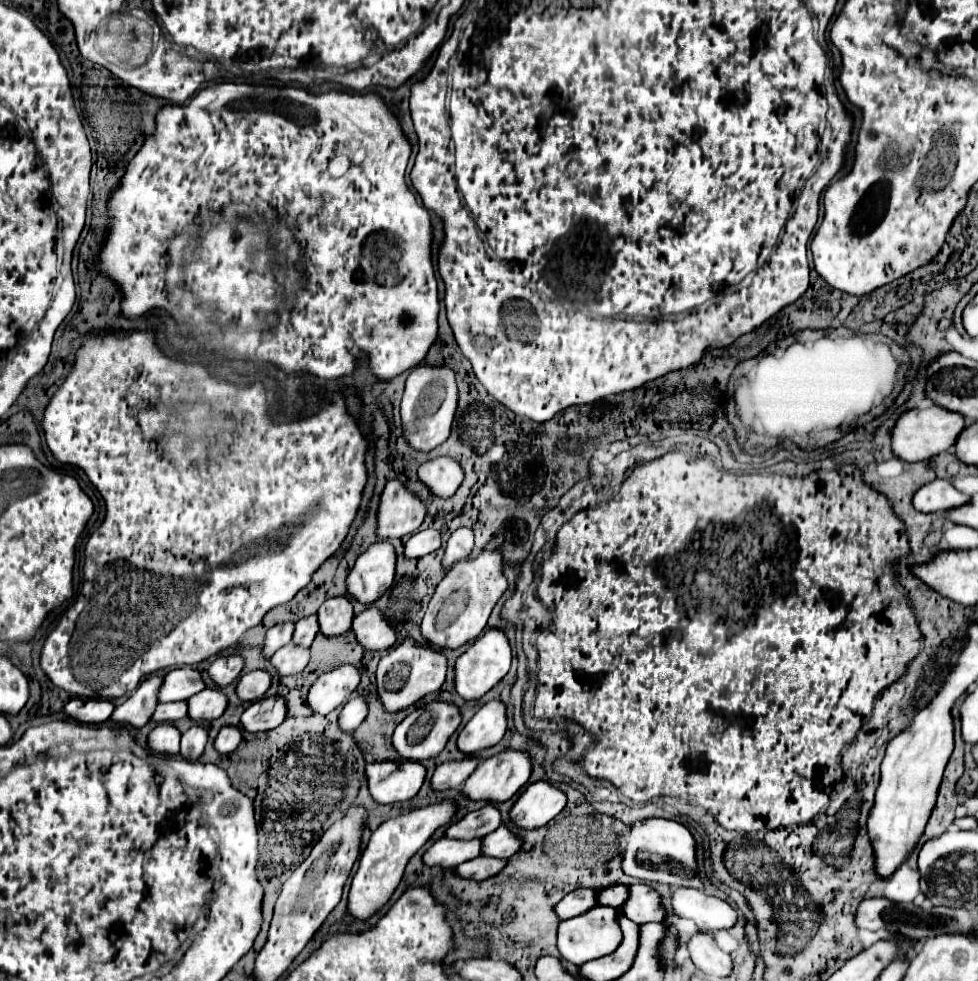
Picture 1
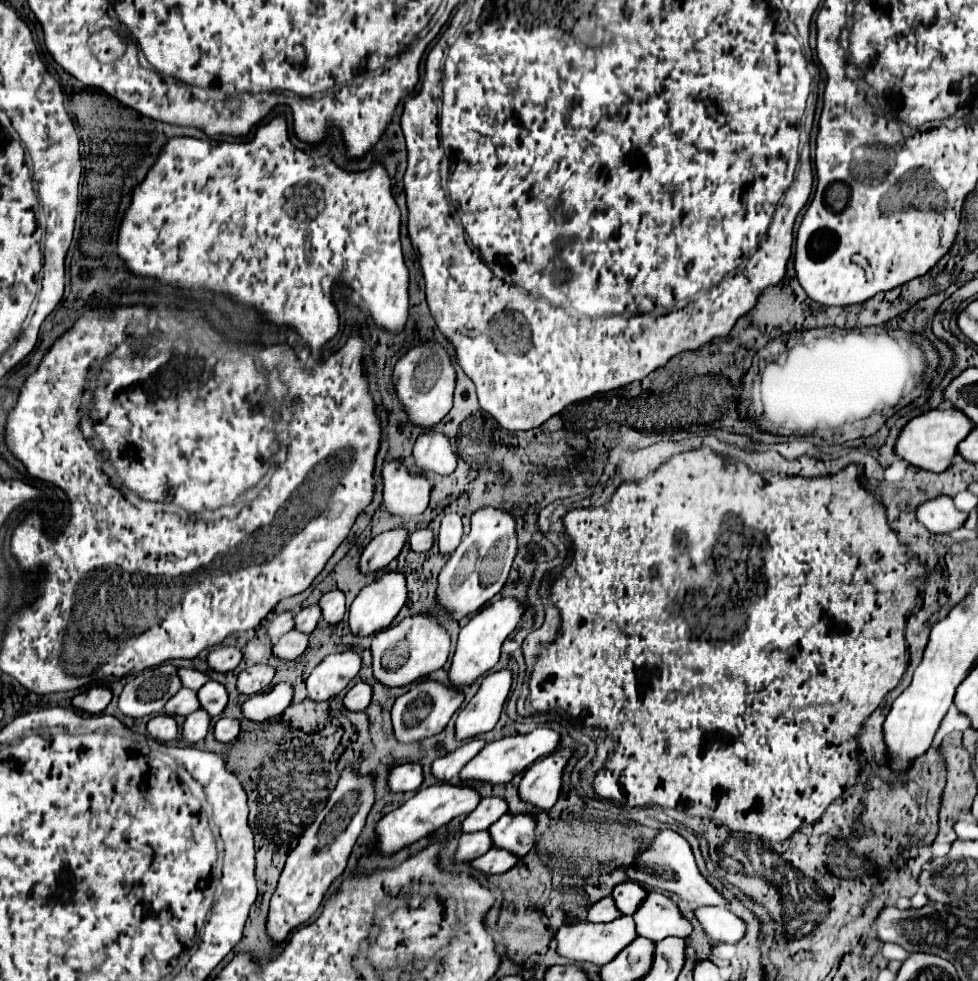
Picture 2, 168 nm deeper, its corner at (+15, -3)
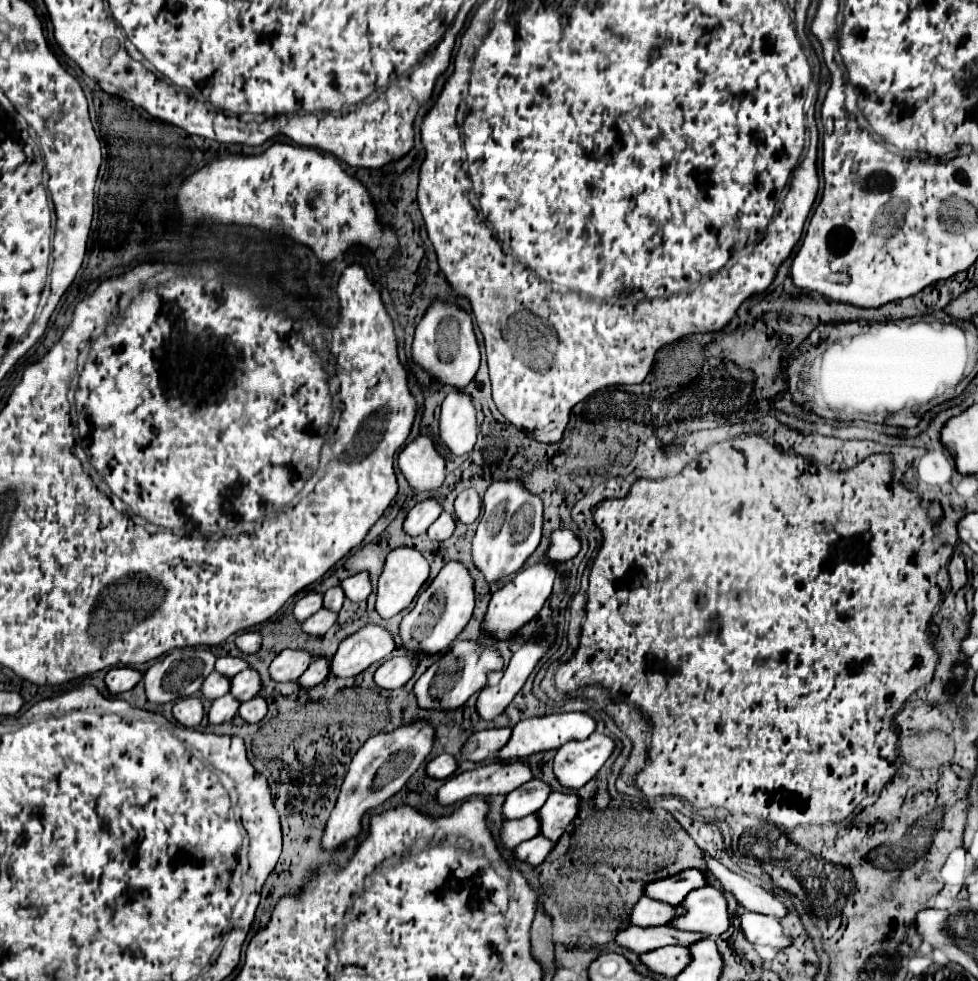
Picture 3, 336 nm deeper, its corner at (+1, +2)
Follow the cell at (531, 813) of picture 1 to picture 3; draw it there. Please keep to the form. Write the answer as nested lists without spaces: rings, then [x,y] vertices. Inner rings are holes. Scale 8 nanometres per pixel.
[[[592,733],[584,741],[570,741],[556,751],[554,775],[562,787],[580,789],[598,773],[612,751],[614,741],[600,733]]]

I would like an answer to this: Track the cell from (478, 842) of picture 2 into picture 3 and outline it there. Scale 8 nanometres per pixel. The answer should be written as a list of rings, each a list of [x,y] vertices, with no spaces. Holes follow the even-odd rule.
[[[528,815],[524,819],[504,821],[500,829],[500,841],[506,849],[514,849],[516,845],[520,845],[526,839],[532,839],[534,835],[538,835],[538,821],[534,815]]]

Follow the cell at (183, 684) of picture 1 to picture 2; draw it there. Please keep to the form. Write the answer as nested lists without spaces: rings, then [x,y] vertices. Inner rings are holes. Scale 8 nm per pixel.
[[[180,668],[178,676],[184,682],[184,686],[192,688],[192,690],[200,690],[200,686],[204,686],[210,680],[208,674],[204,674],[204,672],[196,670],[196,668]]]

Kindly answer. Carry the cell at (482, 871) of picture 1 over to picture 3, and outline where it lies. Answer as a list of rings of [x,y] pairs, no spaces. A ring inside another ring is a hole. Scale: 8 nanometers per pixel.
[[[536,835],[536,837],[528,839],[528,841],[522,841],[522,843],[512,851],[512,855],[514,855],[514,859],[524,861],[524,863],[536,867],[536,865],[540,865],[540,863],[546,859],[546,855],[552,851],[552,847],[554,847],[552,841],[546,841],[546,837]]]

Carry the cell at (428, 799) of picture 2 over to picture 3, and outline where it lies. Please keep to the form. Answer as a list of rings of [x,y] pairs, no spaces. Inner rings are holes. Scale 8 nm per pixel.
[[[492,763],[446,779],[436,793],[436,801],[440,805],[454,805],[474,795],[506,795],[530,779],[532,771],[526,763]]]

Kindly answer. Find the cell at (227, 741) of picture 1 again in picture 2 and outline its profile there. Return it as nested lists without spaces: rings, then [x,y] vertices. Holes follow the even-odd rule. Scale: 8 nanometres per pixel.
[[[220,718],[214,726],[214,736],[220,742],[230,742],[240,732],[240,720],[238,718]]]

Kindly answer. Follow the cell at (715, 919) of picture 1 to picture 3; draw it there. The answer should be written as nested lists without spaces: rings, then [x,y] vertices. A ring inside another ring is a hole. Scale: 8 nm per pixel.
[[[744,911],[738,917],[740,917],[740,929],[746,941],[750,941],[752,945],[756,947],[768,945],[772,949],[782,949],[788,945],[788,937],[784,935],[780,921],[776,917],[752,911]]]

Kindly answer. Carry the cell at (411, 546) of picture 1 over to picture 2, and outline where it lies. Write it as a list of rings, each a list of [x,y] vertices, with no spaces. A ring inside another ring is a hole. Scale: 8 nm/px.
[[[422,528],[422,530],[416,530],[412,536],[410,536],[410,548],[414,552],[428,552],[434,544],[434,534],[432,530],[428,528]]]

